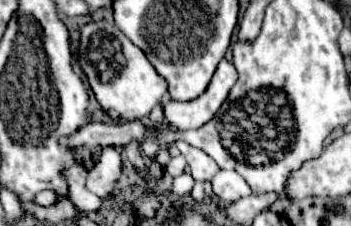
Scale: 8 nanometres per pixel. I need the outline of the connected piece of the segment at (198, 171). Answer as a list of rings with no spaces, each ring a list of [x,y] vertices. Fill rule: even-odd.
[[[177,142],[177,148],[181,150],[181,154],[185,156],[189,168],[191,168],[191,176],[195,180],[201,180],[201,182],[211,182],[211,178],[219,172],[219,166],[215,164],[213,158],[209,158],[203,150],[199,148],[193,148],[189,146],[187,142]]]

